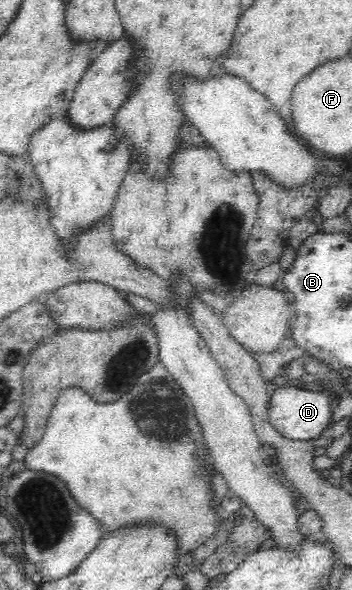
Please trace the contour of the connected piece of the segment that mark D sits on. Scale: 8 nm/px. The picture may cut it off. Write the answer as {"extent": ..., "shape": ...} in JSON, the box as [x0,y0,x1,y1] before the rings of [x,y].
{"extent":[269,382,333,440],"shape":[[[280,382],[271,388],[269,402],[269,421],[272,427],[290,440],[321,439],[321,434],[332,422],[333,407],[330,405],[332,395],[324,392],[308,391],[296,387],[282,385]]]}

